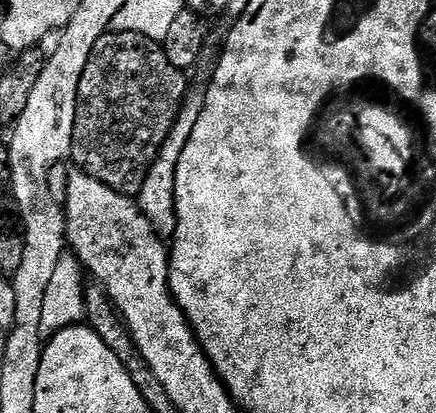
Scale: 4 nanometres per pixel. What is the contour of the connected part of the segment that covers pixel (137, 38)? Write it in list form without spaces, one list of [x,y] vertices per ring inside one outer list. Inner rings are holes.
[[[105,31],[104,36],[94,42],[78,86],[71,155],[74,164],[76,160],[75,167],[110,186],[110,190],[135,197],[184,107],[184,97],[190,87],[190,81],[184,76],[187,76],[185,69],[174,66],[174,62],[166,58],[161,41],[137,32]]]

